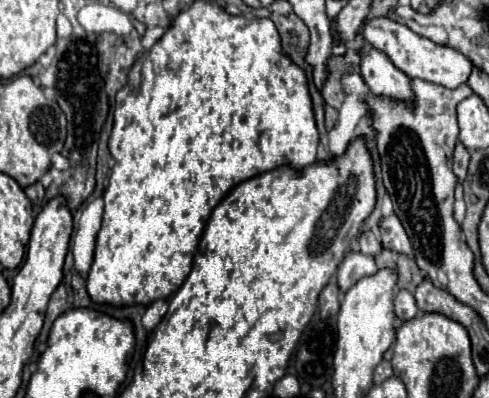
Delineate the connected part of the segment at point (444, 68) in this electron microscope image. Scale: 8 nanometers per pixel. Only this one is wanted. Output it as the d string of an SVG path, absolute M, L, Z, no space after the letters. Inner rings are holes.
M386 16L372 18L364 24L364 38L374 48L382 50L394 62L394 66L410 78L420 78L434 84L442 84L446 88L456 88L468 80L468 74L472 70L472 64L464 54L456 52L454 48L444 48L442 44L436 44L424 36L416 36L416 32L404 28L404 24L400 22L388 20Z

